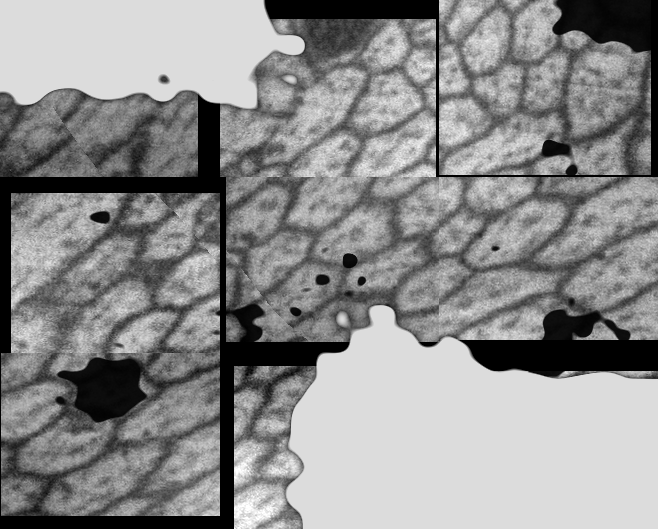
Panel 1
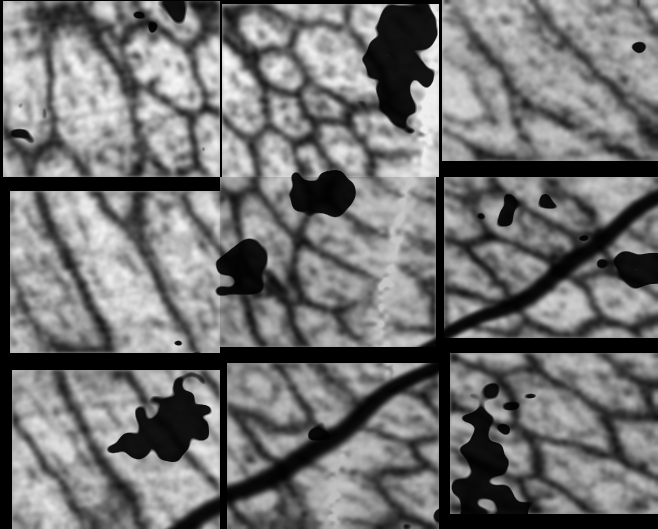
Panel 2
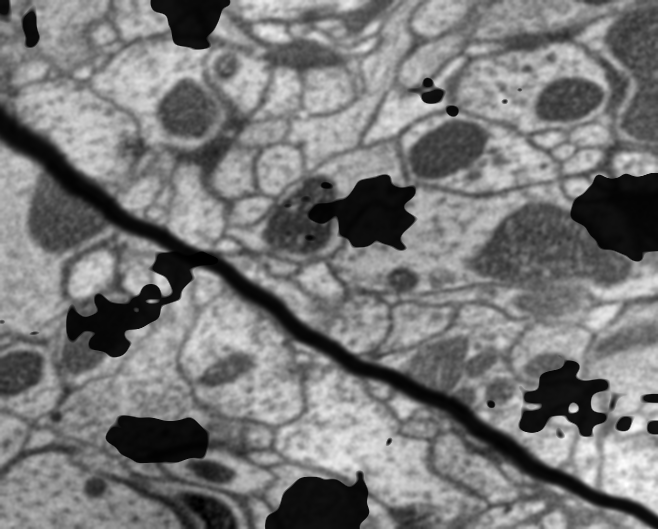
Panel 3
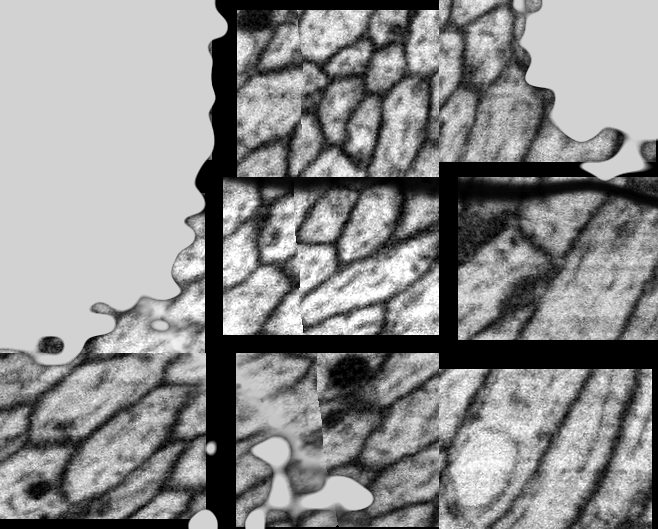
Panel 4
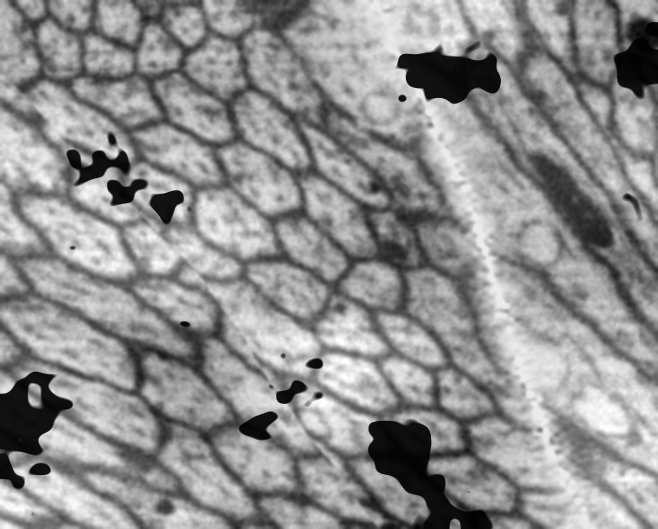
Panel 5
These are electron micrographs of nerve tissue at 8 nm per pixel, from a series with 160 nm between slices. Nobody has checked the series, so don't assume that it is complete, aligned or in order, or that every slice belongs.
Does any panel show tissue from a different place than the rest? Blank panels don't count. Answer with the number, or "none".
3

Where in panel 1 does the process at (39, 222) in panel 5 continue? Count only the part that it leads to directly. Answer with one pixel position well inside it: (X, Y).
(512, 238)

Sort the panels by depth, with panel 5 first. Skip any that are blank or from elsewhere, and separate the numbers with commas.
5, 1, 4, 2

